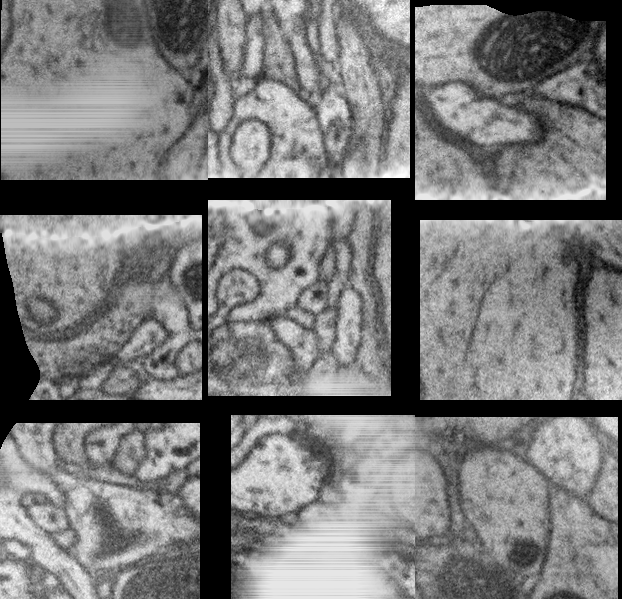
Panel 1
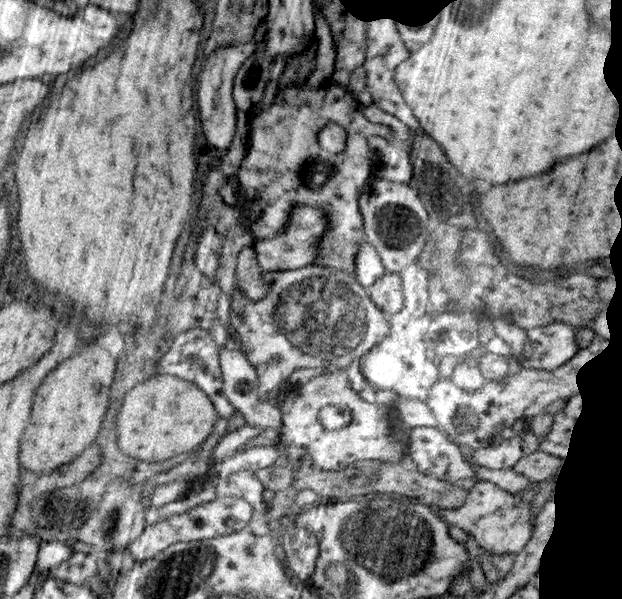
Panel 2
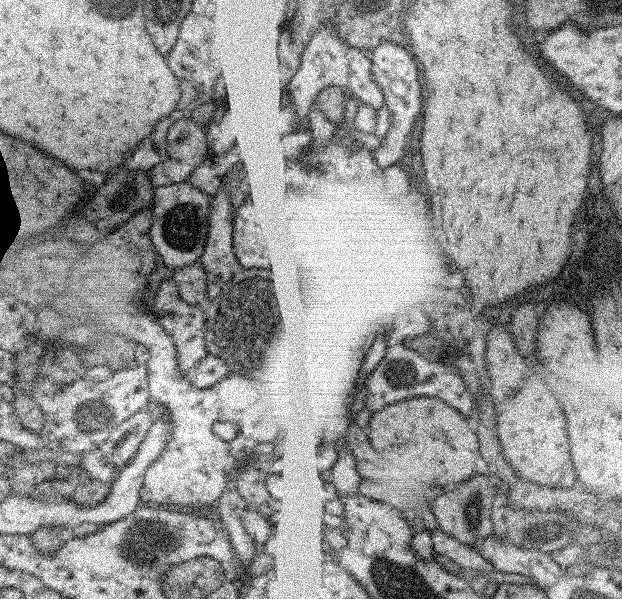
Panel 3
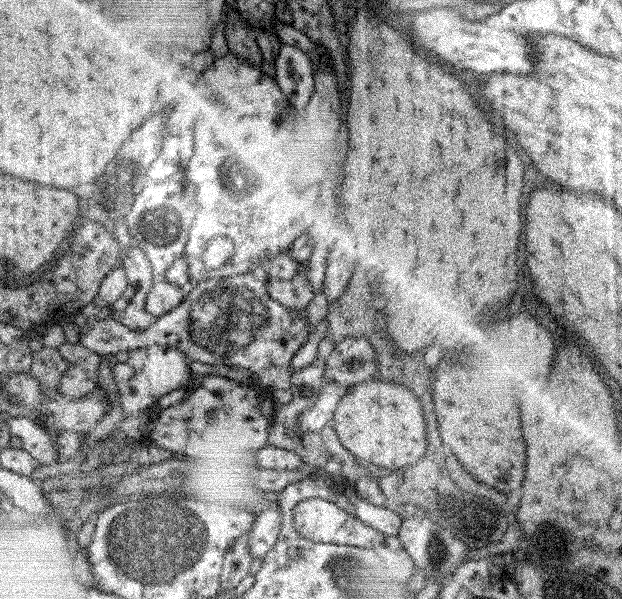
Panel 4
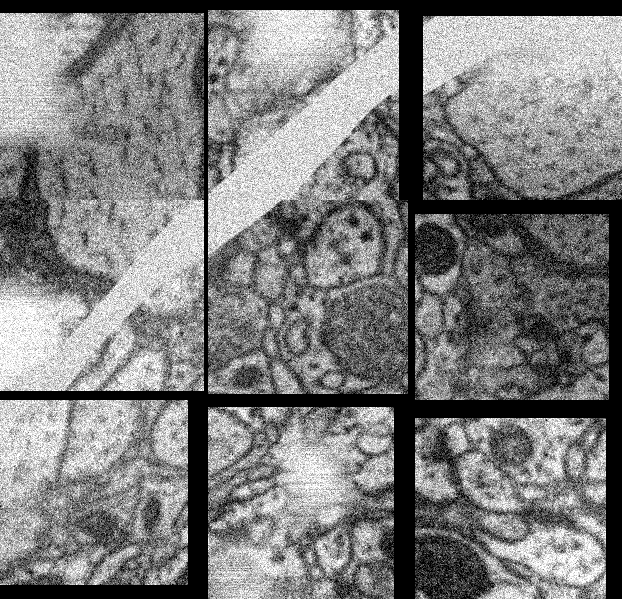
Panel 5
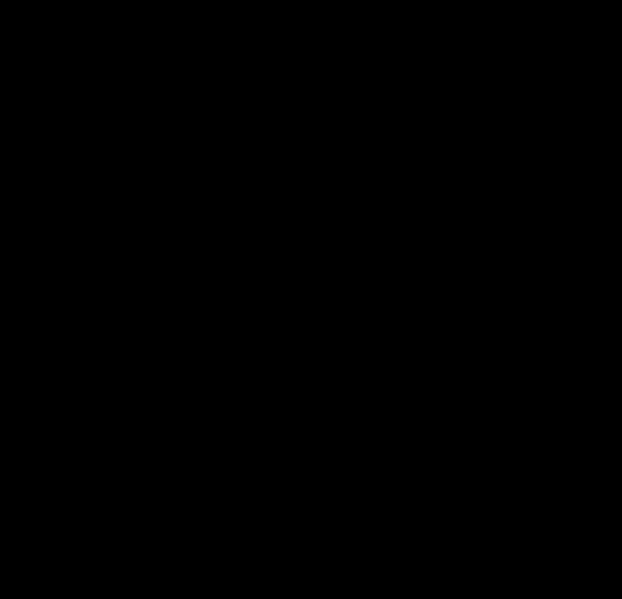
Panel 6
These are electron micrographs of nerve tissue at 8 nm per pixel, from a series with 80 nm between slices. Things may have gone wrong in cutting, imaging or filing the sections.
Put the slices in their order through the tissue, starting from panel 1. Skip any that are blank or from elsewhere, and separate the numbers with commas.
1, 4, 2, 5, 3

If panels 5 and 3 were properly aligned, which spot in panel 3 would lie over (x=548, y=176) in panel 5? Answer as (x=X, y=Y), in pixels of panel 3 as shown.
(x=85, y=147)

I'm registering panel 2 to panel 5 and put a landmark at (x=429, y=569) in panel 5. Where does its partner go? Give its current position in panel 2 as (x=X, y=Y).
(x=380, y=544)

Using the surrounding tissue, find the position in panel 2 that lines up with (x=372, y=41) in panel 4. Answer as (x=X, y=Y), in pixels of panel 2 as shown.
(x=173, y=46)

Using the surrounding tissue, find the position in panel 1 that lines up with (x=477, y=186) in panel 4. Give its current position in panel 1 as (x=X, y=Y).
(x=540, y=276)

